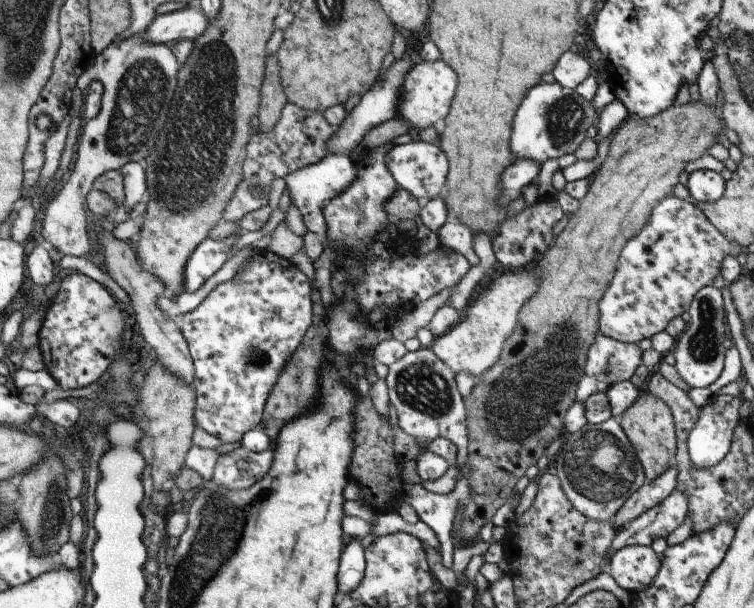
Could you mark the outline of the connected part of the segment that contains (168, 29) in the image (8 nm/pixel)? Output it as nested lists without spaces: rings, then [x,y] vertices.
[[[187,3],[181,10],[154,18],[145,30],[145,40],[151,44],[165,44],[179,39],[194,41],[207,25],[207,18],[203,16],[201,8],[196,10]]]

